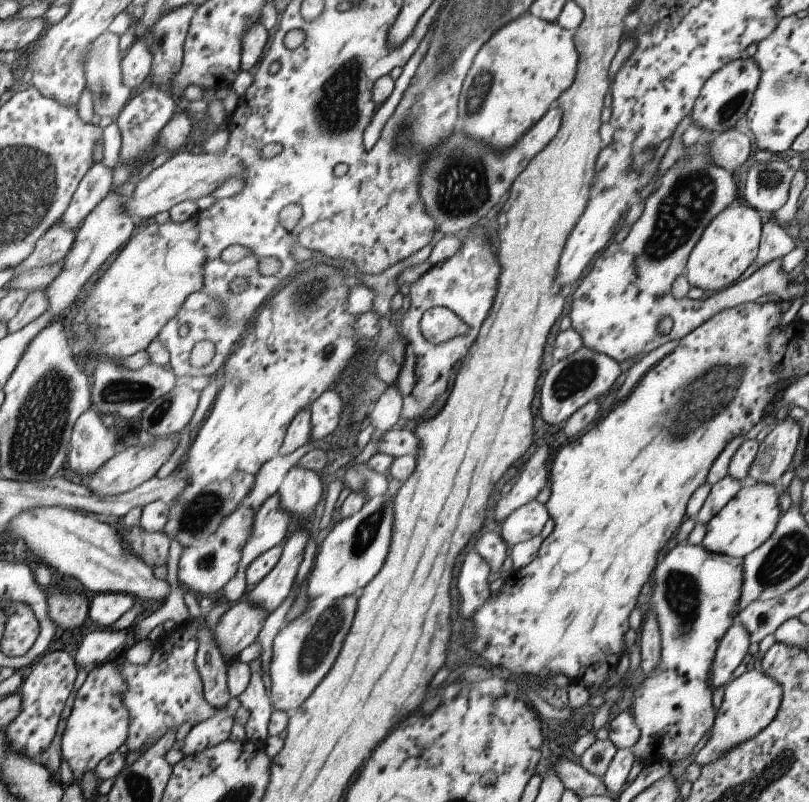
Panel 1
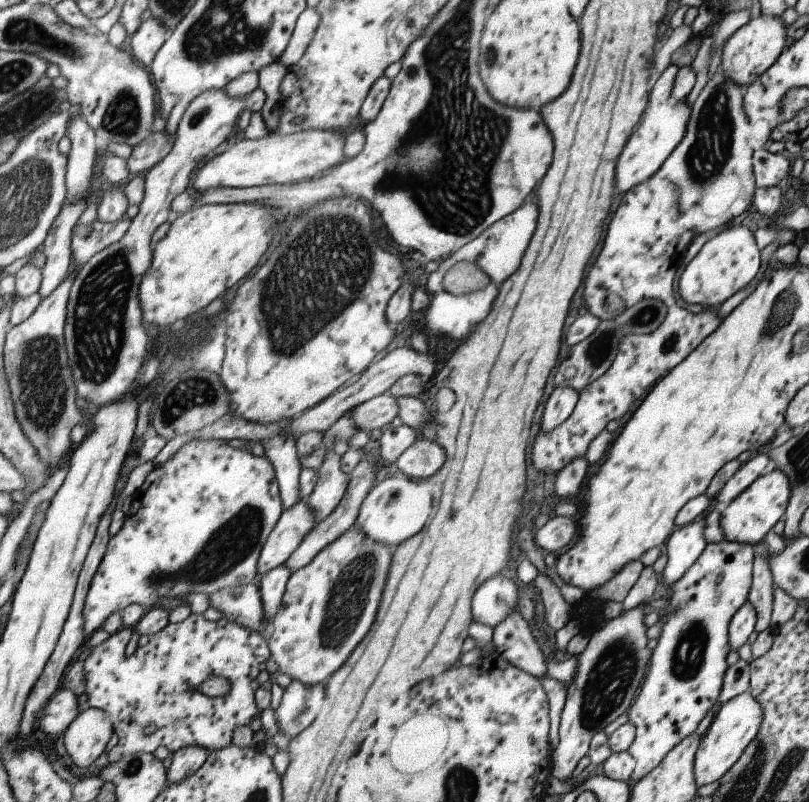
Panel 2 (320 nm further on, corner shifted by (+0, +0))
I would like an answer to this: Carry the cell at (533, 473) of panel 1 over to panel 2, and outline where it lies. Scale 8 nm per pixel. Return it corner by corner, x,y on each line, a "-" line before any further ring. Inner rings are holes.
569,386
553,388
553,392
549,394
549,398
543,406
541,430
549,432
549,430
553,430
562,424
573,411
577,400
578,392
575,392
573,388
569,388

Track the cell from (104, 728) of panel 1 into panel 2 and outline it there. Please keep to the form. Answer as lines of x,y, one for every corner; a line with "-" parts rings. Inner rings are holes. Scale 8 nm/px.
88,708
75,716
63,732
67,756
77,767
94,764
112,735
112,725
105,712

